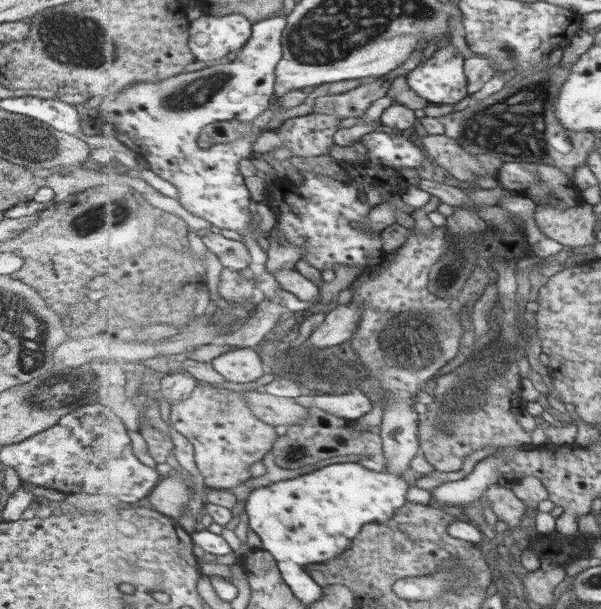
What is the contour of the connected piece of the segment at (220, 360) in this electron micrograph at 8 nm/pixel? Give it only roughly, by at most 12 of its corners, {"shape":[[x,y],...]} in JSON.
{"shape":[[237,348],[212,363],[223,377],[251,383],[268,372],[252,348]]}

